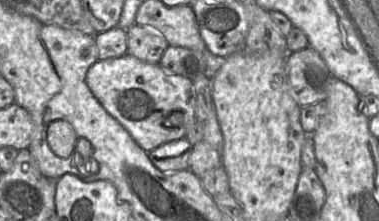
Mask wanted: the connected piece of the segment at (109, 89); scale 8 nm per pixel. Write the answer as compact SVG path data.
M129 53L96 61L88 69L85 82L103 108L146 152L184 138L196 120L193 82L166 71L160 64L146 63Z

